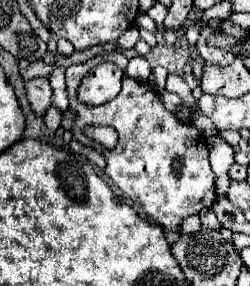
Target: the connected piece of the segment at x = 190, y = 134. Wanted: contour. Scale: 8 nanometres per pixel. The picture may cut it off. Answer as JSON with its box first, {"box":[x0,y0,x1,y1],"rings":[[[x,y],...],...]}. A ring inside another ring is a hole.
{"box":[66,50,216,232],"rings":[[[114,50],[108,54],[106,52],[98,54],[84,64],[70,66],[70,72],[66,72],[66,90],[68,90],[68,98],[70,98],[70,110],[76,114],[72,134],[84,146],[94,148],[94,140],[88,140],[82,134],[82,128],[86,124],[112,124],[120,134],[116,148],[112,148],[112,150],[96,148],[104,154],[104,158],[108,162],[106,174],[132,202],[136,202],[144,208],[144,212],[148,214],[148,218],[152,218],[152,222],[160,224],[164,230],[178,232],[182,222],[188,216],[200,214],[204,208],[212,208],[212,204],[216,202],[214,172],[208,162],[206,142],[192,124],[180,122],[172,112],[168,112],[164,108],[160,96],[156,94],[156,90],[152,90],[152,86],[148,82],[138,84],[128,74],[124,74],[124,78],[122,78],[122,92],[118,94],[116,100],[112,100],[104,106],[98,106],[98,108],[88,108],[88,106],[80,104],[80,100],[76,98],[80,80],[88,74],[90,68],[94,68],[96,64],[100,64],[104,60],[118,64],[118,68],[122,68],[122,70],[126,70],[126,64],[128,64],[128,58],[122,52]],[[174,160],[180,160],[184,164],[180,174],[174,174],[174,170],[172,170]]]}

